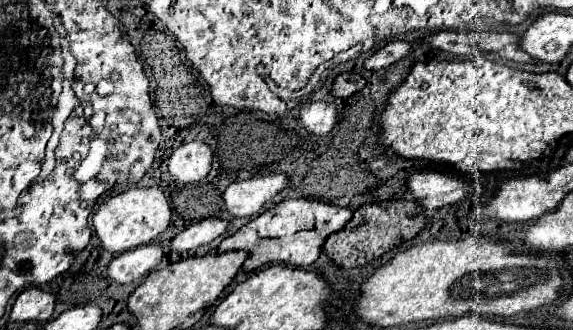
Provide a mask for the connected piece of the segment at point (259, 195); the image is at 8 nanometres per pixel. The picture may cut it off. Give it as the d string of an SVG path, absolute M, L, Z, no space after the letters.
M282 173L234 181L224 191L224 209L232 217L254 217L286 185L288 177Z

